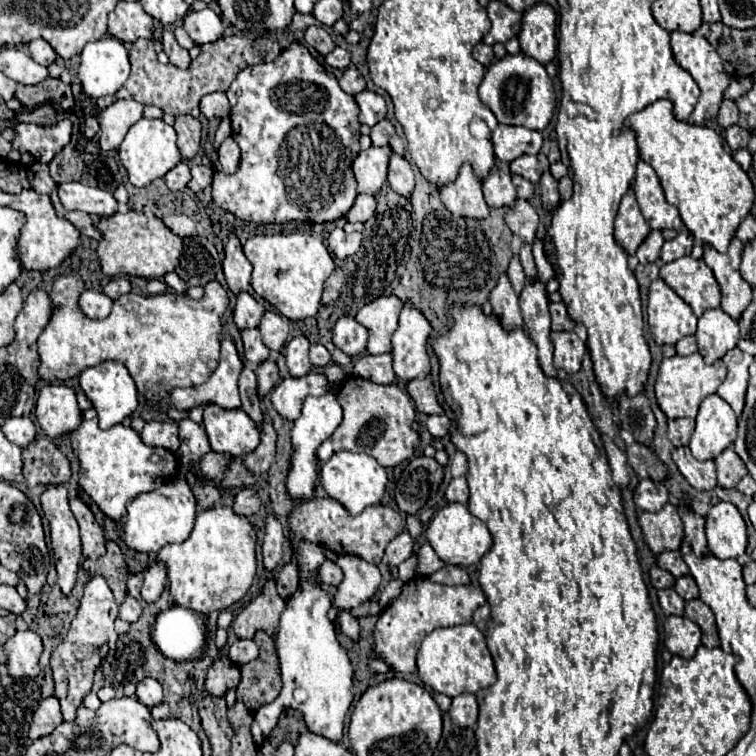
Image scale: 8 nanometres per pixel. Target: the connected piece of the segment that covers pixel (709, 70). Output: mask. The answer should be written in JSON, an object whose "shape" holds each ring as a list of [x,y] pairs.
{"shape":[[[672,32],[672,52],[676,62],[690,72],[690,76],[696,80],[696,84],[700,86],[702,94],[700,100],[692,112],[692,116],[688,118],[690,124],[704,124],[710,118],[716,118],[720,102],[724,100],[724,90],[728,88],[728,84],[732,82],[732,76],[724,70],[722,66],[722,58],[718,56],[718,52],[710,46],[710,42],[698,34],[686,34],[686,32]]]}

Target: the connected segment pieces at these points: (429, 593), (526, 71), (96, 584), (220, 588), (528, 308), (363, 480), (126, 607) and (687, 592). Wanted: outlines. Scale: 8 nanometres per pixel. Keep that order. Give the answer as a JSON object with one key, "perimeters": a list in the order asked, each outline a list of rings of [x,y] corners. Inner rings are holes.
{"perimeters":[[[[420,576],[406,582],[402,594],[380,614],[374,628],[374,652],[380,654],[386,664],[400,674],[416,672],[416,652],[424,636],[428,636],[436,628],[448,628],[458,624],[472,622],[472,614],[478,606],[486,604],[486,596],[482,590],[474,586],[444,586],[430,582],[430,578]]],[[[522,52],[516,56],[508,54],[506,58],[494,60],[488,66],[486,76],[480,84],[480,100],[486,108],[492,110],[492,114],[500,124],[524,126],[536,132],[542,132],[548,126],[556,108],[552,80],[546,74],[544,66]]],[[[94,576],[86,588],[84,588],[84,598],[78,608],[76,618],[72,620],[72,626],[62,640],[62,644],[54,650],[52,654],[52,672],[54,672],[54,682],[56,682],[56,692],[54,696],[60,700],[62,714],[66,722],[72,722],[76,718],[76,710],[82,704],[84,696],[92,688],[94,672],[100,666],[100,660],[108,654],[110,642],[114,638],[114,620],[118,616],[118,604],[114,602],[112,590],[108,588],[106,580],[102,576]]],[[[230,506],[198,512],[194,530],[182,544],[166,544],[158,560],[168,566],[170,596],[176,604],[200,614],[224,610],[244,598],[256,576],[256,530]]],[[[526,282],[520,294],[520,308],[530,340],[538,348],[538,362],[542,372],[548,378],[558,378],[558,372],[552,366],[554,346],[550,342],[550,312],[548,300],[542,282]]],[[[336,452],[326,464],[320,468],[320,482],[326,494],[338,500],[352,516],[360,514],[364,508],[380,504],[384,490],[386,490],[386,470],[368,454],[350,454],[350,452]]],[[[126,596],[126,600],[120,604],[120,618],[132,624],[140,618],[140,614],[142,614],[142,606],[138,604],[138,600]]],[[[682,576],[682,578],[676,578],[676,584],[674,584],[674,590],[684,598],[684,600],[694,600],[698,598],[700,590],[694,582],[692,576]]]]}

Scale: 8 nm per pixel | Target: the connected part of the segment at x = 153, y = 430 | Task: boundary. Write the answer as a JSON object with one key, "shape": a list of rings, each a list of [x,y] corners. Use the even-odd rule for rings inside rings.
{"shape":[[[146,422],[140,438],[146,446],[162,446],[170,452],[176,452],[180,446],[178,440],[178,424],[176,422]]]}

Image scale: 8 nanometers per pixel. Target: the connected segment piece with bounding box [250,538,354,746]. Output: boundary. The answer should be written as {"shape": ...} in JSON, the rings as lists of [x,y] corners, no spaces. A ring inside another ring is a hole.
{"shape":[[[292,538],[290,544],[292,544],[294,560],[300,570],[300,584],[298,590],[286,602],[286,610],[280,616],[278,634],[276,634],[284,688],[274,702],[262,706],[254,714],[254,722],[250,730],[256,746],[260,746],[264,738],[270,734],[270,730],[276,726],[282,708],[300,710],[302,714],[306,714],[306,724],[310,732],[320,734],[332,742],[338,742],[344,730],[344,716],[352,704],[354,670],[346,650],[340,646],[336,638],[334,622],[328,620],[326,616],[328,610],[332,608],[332,602],[326,590],[318,582],[318,566],[328,558],[320,544],[308,540],[296,540],[296,538]]]}

